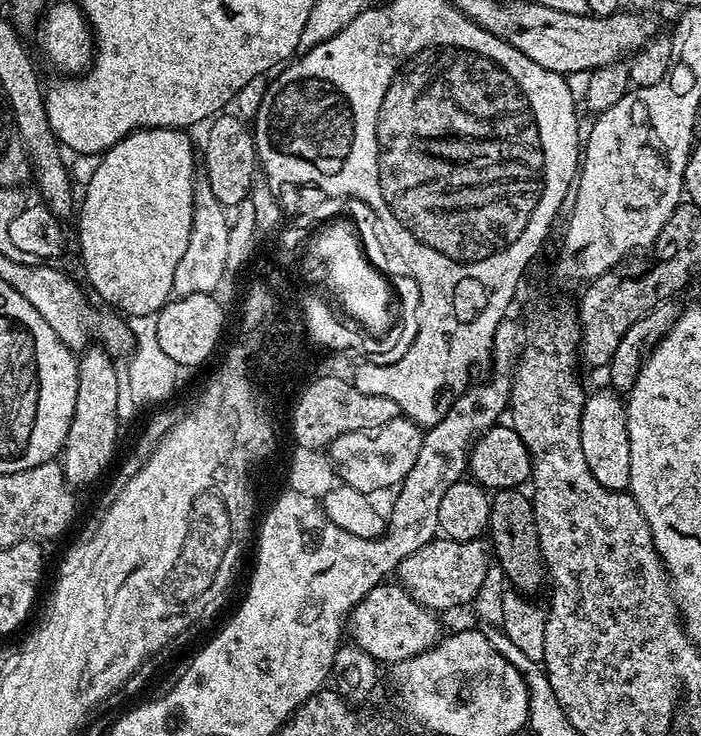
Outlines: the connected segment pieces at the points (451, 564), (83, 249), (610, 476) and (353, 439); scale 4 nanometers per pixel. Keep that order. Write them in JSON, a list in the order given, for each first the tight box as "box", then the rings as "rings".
[{"box":[394,536,492,612],"rings":[[[440,536],[397,562],[394,576],[418,603],[429,610],[443,612],[471,605],[488,576],[490,562],[492,554],[483,539],[454,541]]]},{"box":[78,128,198,318],"rings":[[[140,128],[122,138],[114,147],[108,149],[99,157],[100,165],[92,172],[88,180],[88,189],[84,192],[84,201],[79,201],[78,216],[80,212],[80,256],[84,259],[84,272],[92,283],[91,291],[101,296],[108,304],[113,304],[117,313],[128,318],[152,318],[168,303],[173,295],[174,272],[178,270],[178,262],[182,262],[182,254],[190,242],[192,230],[192,215],[194,214],[194,200],[196,198],[196,166],[198,170],[198,152],[192,149],[192,140],[187,131],[178,128]]]},{"box":[582,391,630,492],"rings":[[[615,391],[596,392],[584,401],[582,412],[582,450],[586,450],[586,463],[602,486],[623,492],[630,482],[630,434],[628,409]]]},{"box":[330,418,424,494],"rings":[[[407,418],[386,422],[386,426],[354,430],[334,438],[330,445],[330,459],[339,479],[354,490],[367,494],[384,492],[387,488],[403,485],[418,462],[418,450],[422,450],[424,432],[419,424]]]}]

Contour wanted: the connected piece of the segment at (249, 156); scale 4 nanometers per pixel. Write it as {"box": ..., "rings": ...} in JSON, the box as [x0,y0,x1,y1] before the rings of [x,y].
{"box":[202,115,258,210],"rings":[[[217,115],[207,125],[208,137],[204,140],[204,152],[202,148],[202,166],[203,169],[205,166],[208,170],[206,182],[214,190],[214,196],[218,198],[218,202],[223,204],[225,209],[233,210],[232,208],[238,207],[243,200],[245,203],[251,197],[252,185],[258,179],[258,157],[256,137],[249,121],[247,124],[236,116],[228,115]]]}

